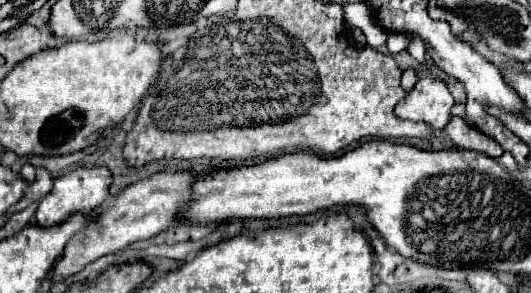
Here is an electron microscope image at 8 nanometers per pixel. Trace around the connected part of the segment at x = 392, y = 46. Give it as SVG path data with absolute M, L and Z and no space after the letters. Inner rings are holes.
M390 33L386 39L386 47L392 55L404 51L408 47L408 43L410 43L410 39L406 39L406 35L398 35L398 33Z

